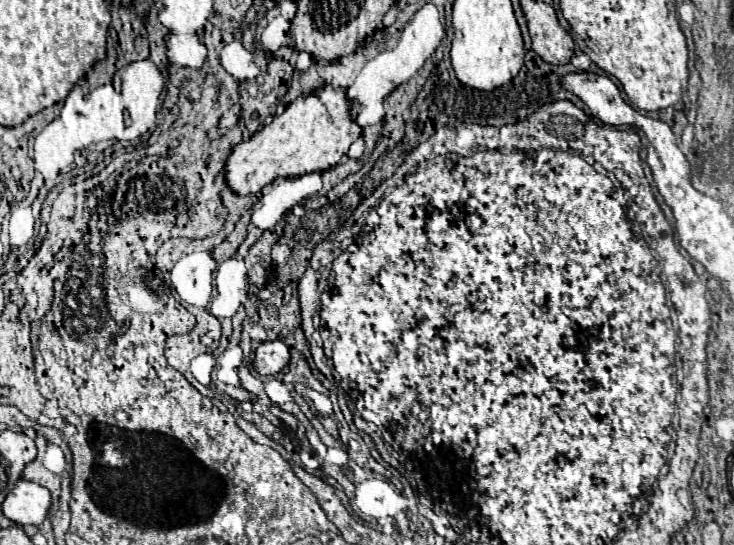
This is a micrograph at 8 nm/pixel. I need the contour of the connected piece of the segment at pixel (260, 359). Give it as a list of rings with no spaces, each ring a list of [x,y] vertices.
[[[272,340],[272,342],[262,342],[256,348],[256,356],[254,356],[254,370],[262,376],[272,376],[278,374],[290,360],[288,354],[288,346],[280,340]]]

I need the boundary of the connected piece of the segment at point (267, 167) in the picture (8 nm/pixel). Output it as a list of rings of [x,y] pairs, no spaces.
[[[324,86],[308,96],[296,98],[250,140],[236,144],[226,160],[226,182],[234,194],[248,196],[260,192],[278,178],[298,178],[310,172],[324,172],[334,168],[358,138],[360,126],[350,116],[346,92],[342,88]]]

